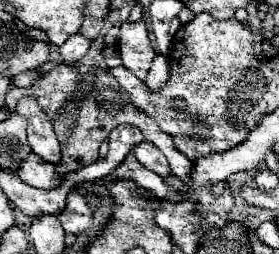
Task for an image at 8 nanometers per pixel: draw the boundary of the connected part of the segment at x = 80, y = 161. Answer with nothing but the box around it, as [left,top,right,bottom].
[56,68,192,180]

